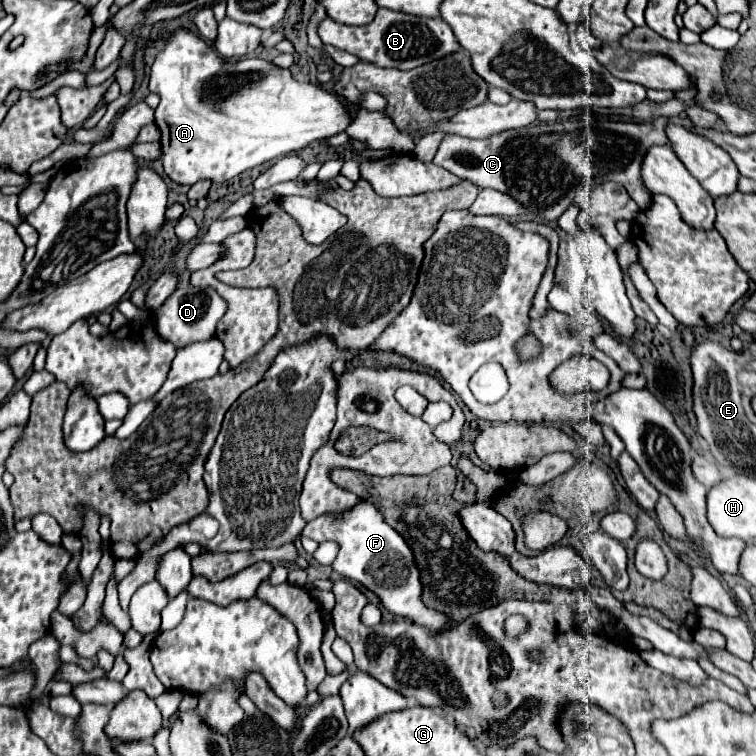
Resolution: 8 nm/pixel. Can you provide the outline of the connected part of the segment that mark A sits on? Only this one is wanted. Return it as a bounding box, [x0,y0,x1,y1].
[149,29,351,185]

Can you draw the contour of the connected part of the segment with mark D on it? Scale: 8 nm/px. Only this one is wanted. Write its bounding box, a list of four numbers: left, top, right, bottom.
[153,287,227,349]

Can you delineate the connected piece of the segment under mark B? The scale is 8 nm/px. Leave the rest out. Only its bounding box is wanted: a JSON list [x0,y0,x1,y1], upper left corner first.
[319,9,459,69]

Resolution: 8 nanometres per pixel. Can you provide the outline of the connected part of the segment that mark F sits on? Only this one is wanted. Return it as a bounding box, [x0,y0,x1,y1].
[301,501,453,633]

